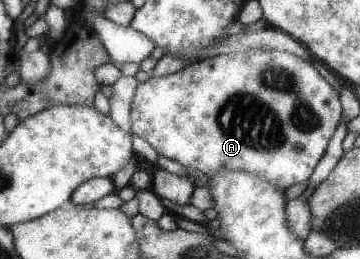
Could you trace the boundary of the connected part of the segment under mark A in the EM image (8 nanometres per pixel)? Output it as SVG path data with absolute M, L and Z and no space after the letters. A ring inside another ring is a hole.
M254 48L243 52L232 52L207 57L198 63L187 65L177 72L148 78L145 82L139 83L136 88L131 107L131 133L144 138L161 156L176 160L186 168L199 170L205 175L214 175L220 171L247 171L273 183L276 187L287 190L293 184L305 182L319 160L323 158L327 144L337 130L337 124L341 122L341 100L338 90L335 90L325 78L315 69L315 66L308 60L303 60L290 52L278 51L266 48Z

